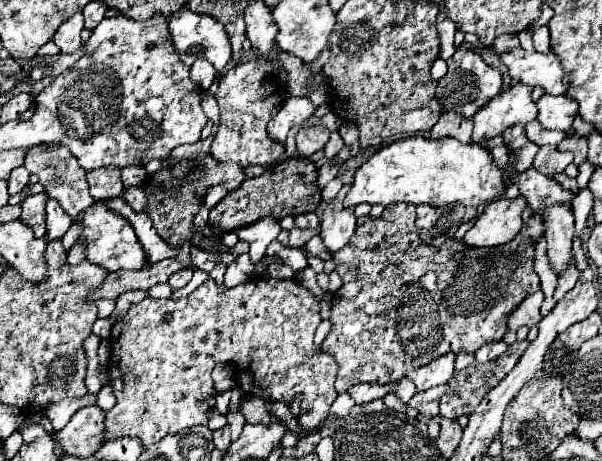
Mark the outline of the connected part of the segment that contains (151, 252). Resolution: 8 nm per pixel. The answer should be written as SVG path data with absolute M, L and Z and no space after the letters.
M119 197L109 199L107 203L115 213L121 213L125 219L129 219L129 223L133 225L133 229L135 229L135 233L137 233L137 237L139 237L139 241L141 241L141 245L145 249L147 263L157 263L157 261L175 257L175 251L179 251L179 249L171 249L171 245L163 245L163 239L155 233L147 213L135 213Z

